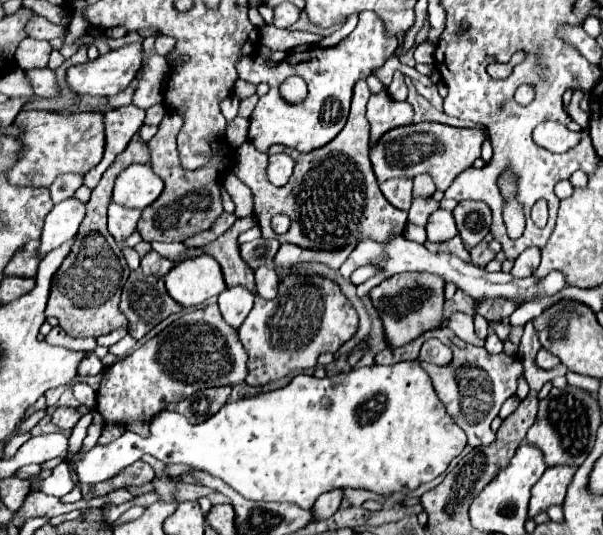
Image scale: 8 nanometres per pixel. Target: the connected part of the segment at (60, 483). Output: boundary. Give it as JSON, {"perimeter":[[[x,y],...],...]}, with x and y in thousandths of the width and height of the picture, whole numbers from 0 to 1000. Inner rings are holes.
{"perimeter":[[[96,867],[86,879],[86,886],[80,893],[73,893],[73,897],[66,897],[63,890],[50,890],[46,901],[50,905],[60,905],[66,920],[96,931],[103,931],[106,923],[113,923],[119,916],[119,893],[116,893],[113,867]]]}

